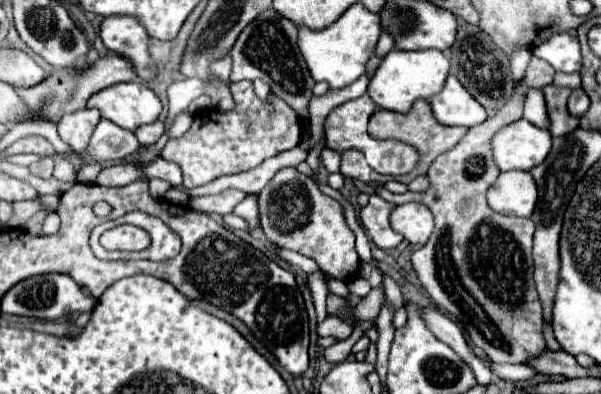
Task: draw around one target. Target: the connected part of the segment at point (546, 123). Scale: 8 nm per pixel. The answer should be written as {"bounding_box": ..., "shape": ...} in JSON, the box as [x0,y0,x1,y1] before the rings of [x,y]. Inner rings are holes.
{"bounding_box":[524,89,550,129],"shape":[[[530,89],[530,95],[526,95],[524,103],[524,119],[528,119],[532,125],[540,129],[550,127],[550,117],[548,117],[548,107],[544,101],[544,93],[538,89]]]}

